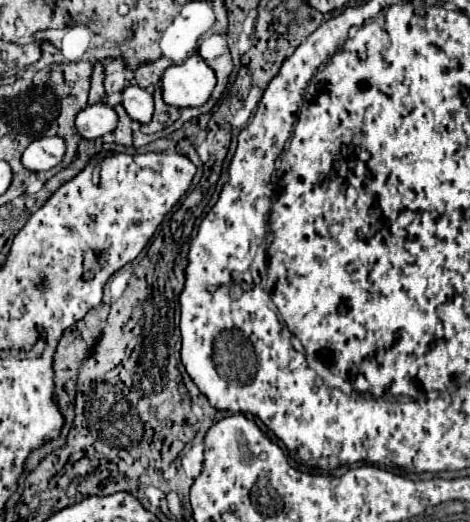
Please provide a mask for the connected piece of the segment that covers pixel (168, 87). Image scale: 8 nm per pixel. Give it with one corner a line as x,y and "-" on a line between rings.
194,53
180,65
170,65
162,77
164,103
174,107
200,107
216,85
214,71

